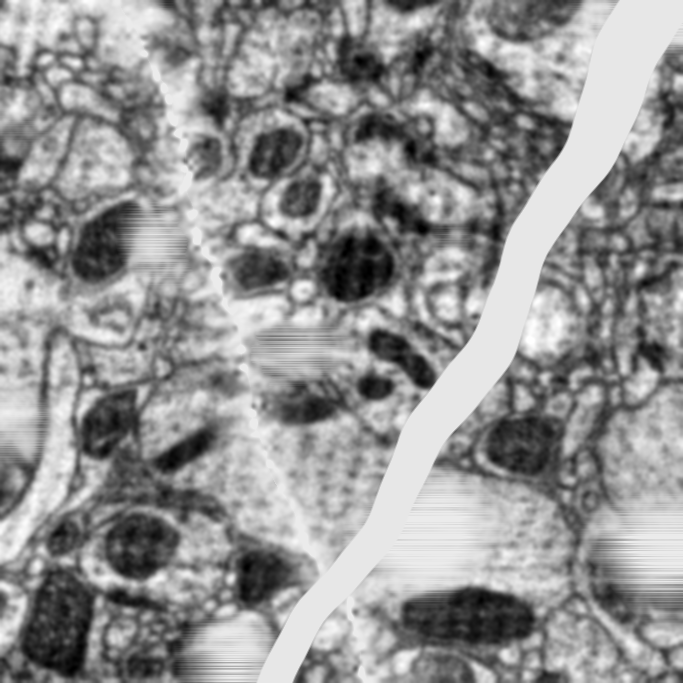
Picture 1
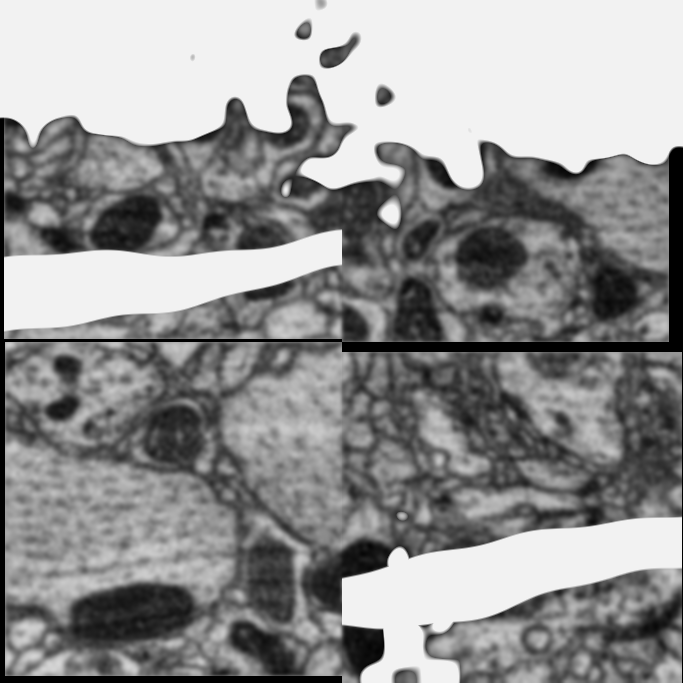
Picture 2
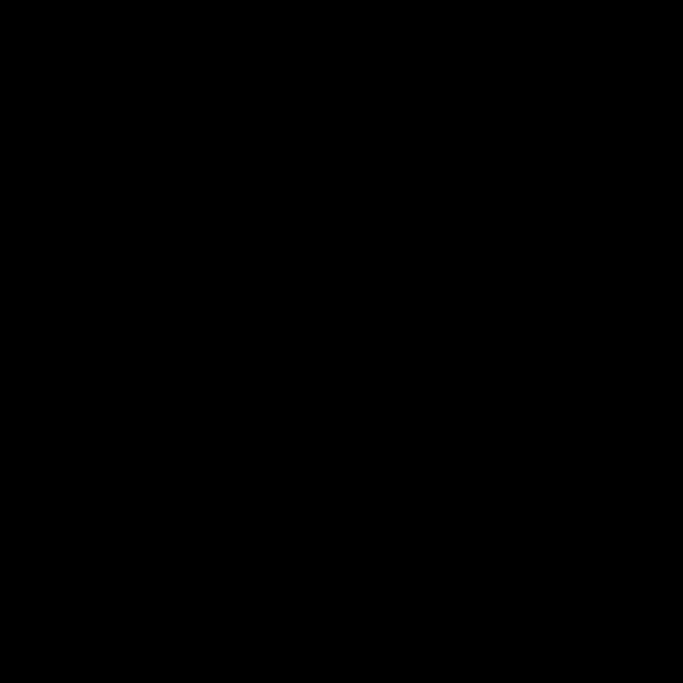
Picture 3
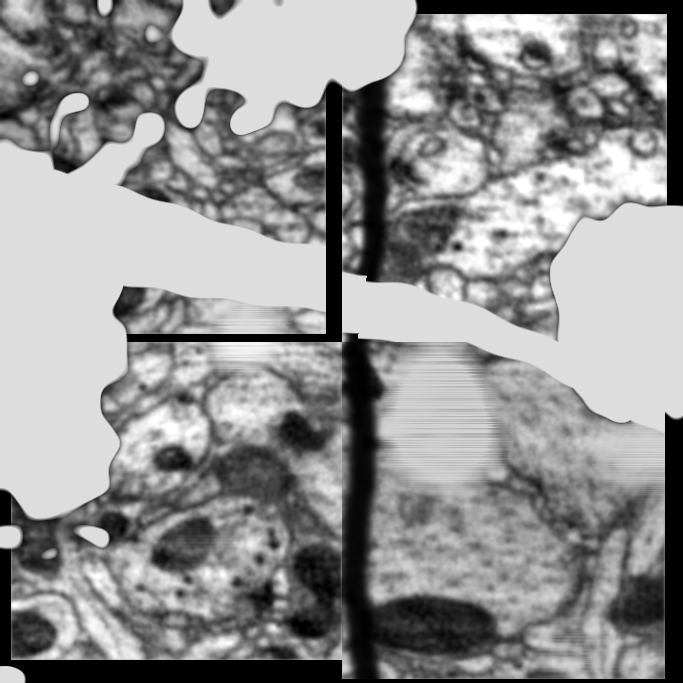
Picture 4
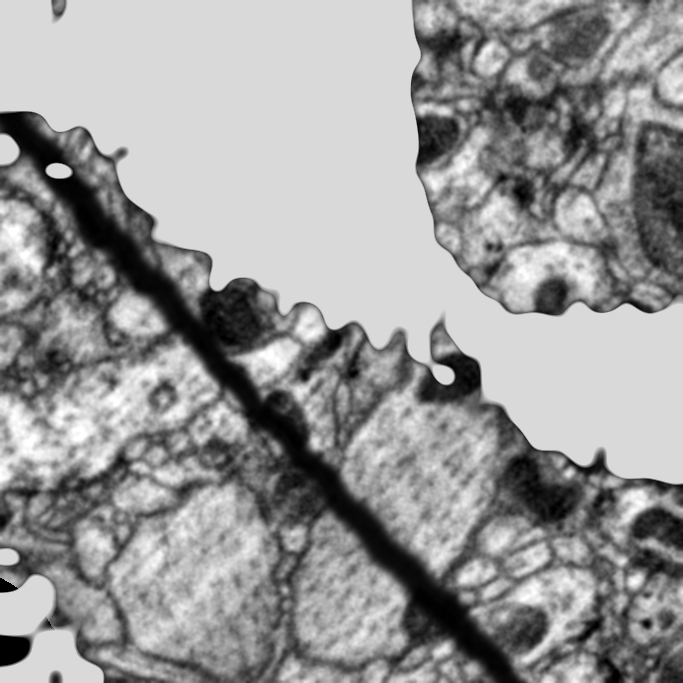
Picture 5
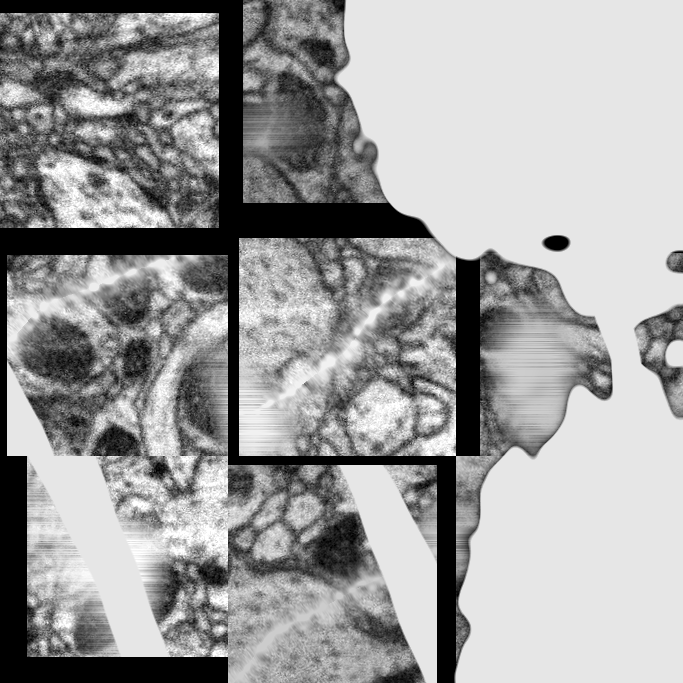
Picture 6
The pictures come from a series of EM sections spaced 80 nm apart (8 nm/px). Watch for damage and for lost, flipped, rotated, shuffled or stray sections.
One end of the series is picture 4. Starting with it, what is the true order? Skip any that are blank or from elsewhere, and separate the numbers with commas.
4, 5, 2, 6, 1

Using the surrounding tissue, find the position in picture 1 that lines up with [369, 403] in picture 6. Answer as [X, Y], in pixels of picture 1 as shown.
[552, 345]

